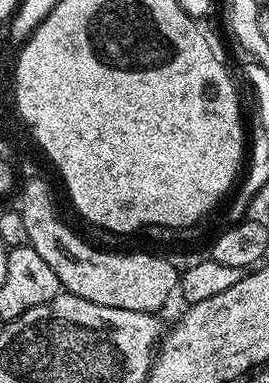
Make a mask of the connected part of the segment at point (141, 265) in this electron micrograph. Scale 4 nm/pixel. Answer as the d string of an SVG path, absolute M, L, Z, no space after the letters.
M32 176L26 179L26 182L23 186L23 191L19 194L19 203L17 203L17 209L21 220L25 220L25 232L27 233L28 243L39 253L41 257L45 259L45 264L49 264L49 268L53 268L53 273L56 274L57 280L59 281L60 287L66 293L72 294L73 296L81 296L85 300L93 300L93 304L105 304L109 308L129 308L133 312L149 312L154 314L156 312L162 311L162 306L166 304L167 301L171 298L171 293L174 295L176 293L178 284L179 284L179 275L180 271L175 270L175 266L171 262L166 262L163 258L158 258L155 254L110 254L107 250L98 250L95 246L90 246L83 238L78 238L73 231L70 230L68 223L64 219L55 219L55 214L52 214L51 206L49 202L51 201L51 193L48 190L48 184L40 184L39 181L35 180Z

